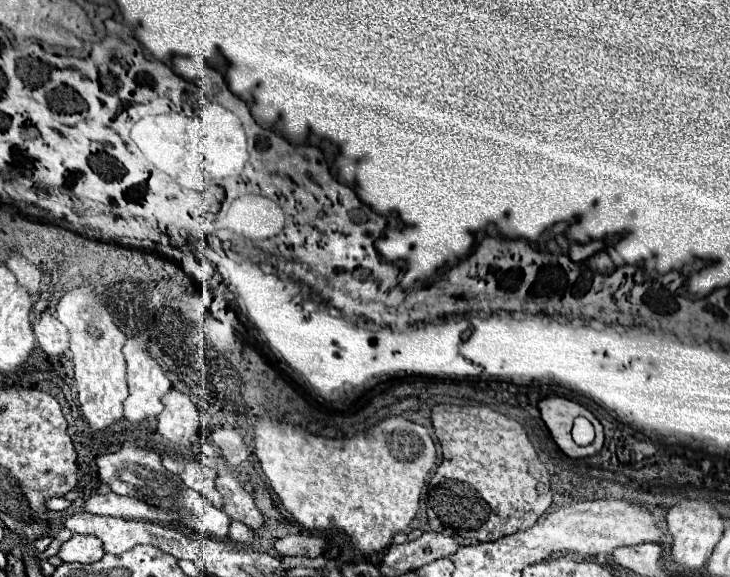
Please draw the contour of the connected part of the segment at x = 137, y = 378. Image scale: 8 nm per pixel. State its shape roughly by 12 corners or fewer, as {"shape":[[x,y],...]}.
{"shape":[[142,340],[124,346],[130,396],[124,418],[134,424],[164,410],[172,388]]}

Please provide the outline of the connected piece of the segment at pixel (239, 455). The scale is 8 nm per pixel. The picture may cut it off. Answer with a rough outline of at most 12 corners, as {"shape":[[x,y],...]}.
{"shape":[[220,428],[210,438],[228,464],[238,466],[250,456],[236,430]]}

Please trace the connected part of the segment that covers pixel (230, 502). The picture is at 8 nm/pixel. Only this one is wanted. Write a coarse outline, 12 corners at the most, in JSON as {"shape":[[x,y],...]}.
{"shape":[[218,460],[224,512],[252,530],[264,522],[252,496]]}

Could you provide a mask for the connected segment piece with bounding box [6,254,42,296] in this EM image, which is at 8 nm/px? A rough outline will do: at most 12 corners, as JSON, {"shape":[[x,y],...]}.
{"shape":[[20,254],[6,264],[32,296],[40,292],[40,270]]}

